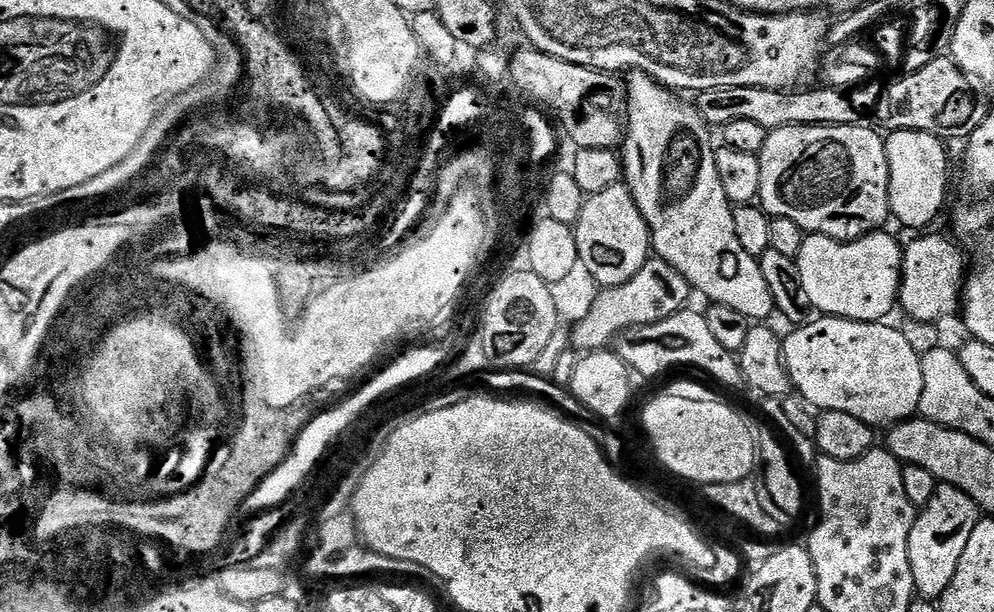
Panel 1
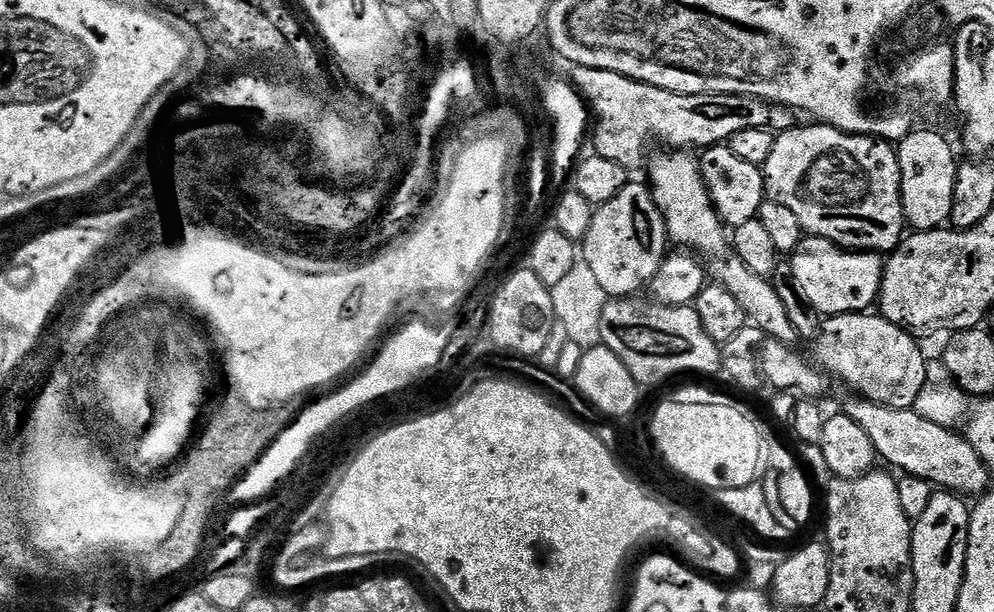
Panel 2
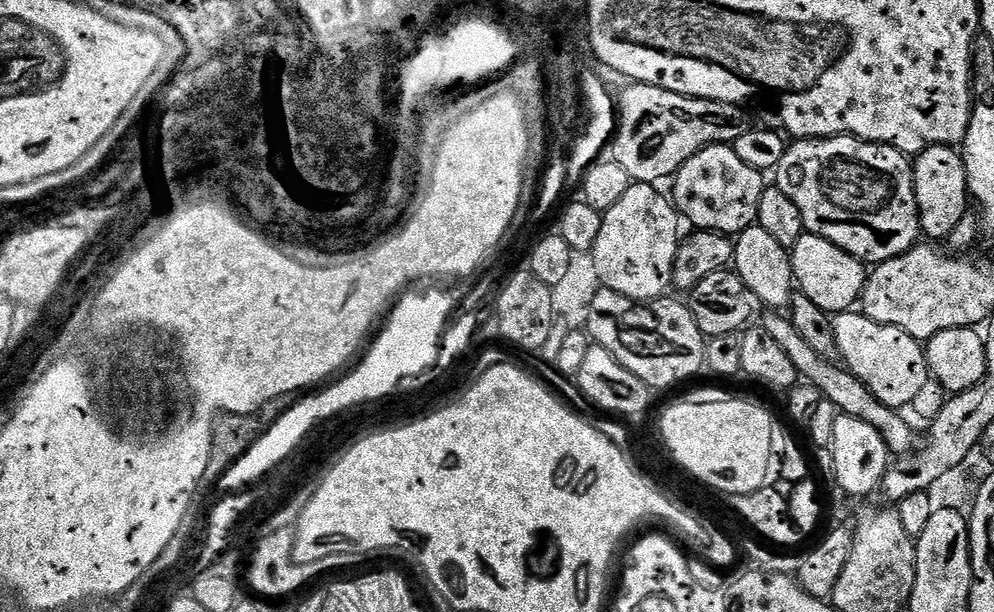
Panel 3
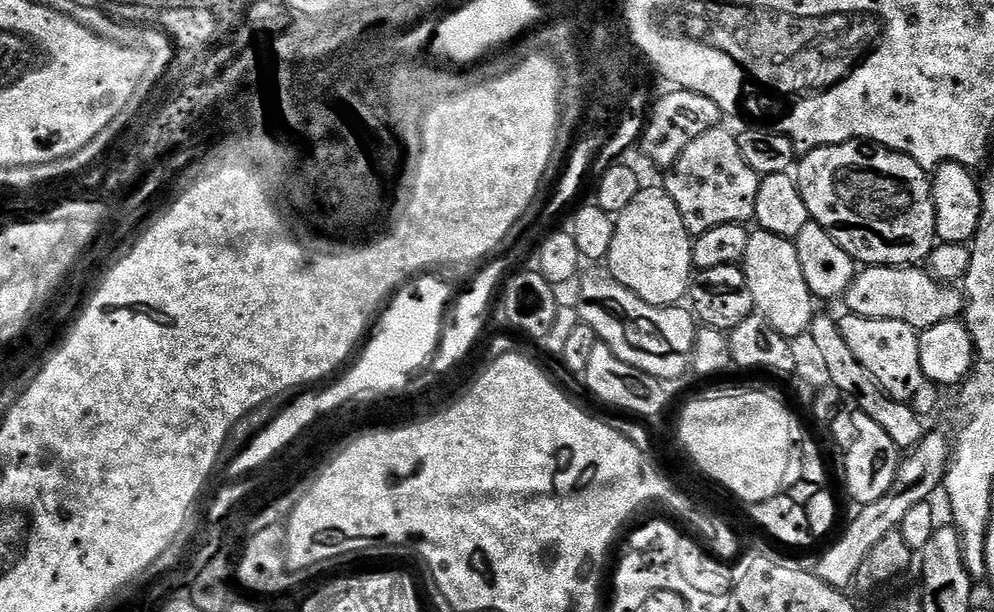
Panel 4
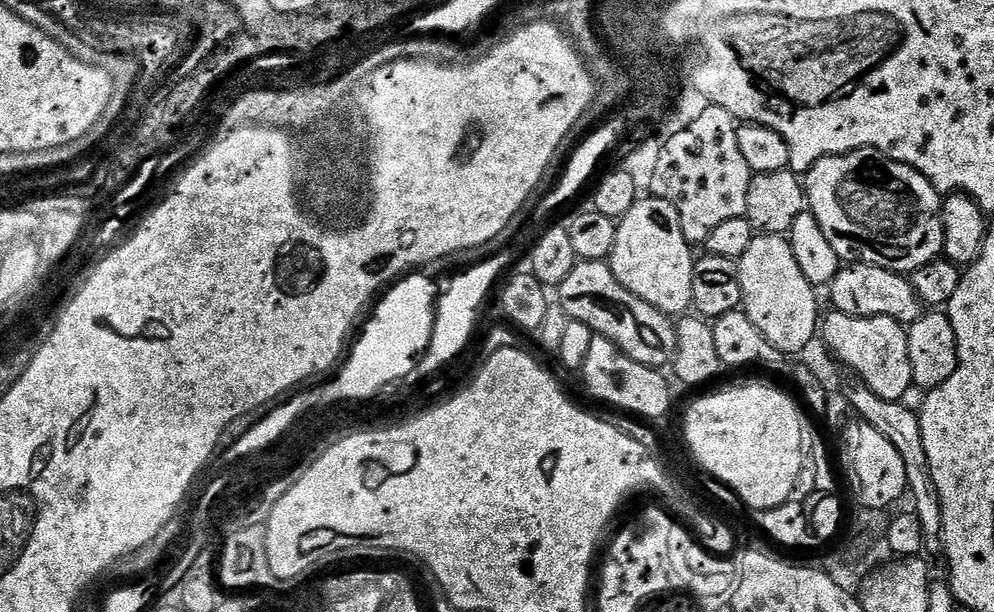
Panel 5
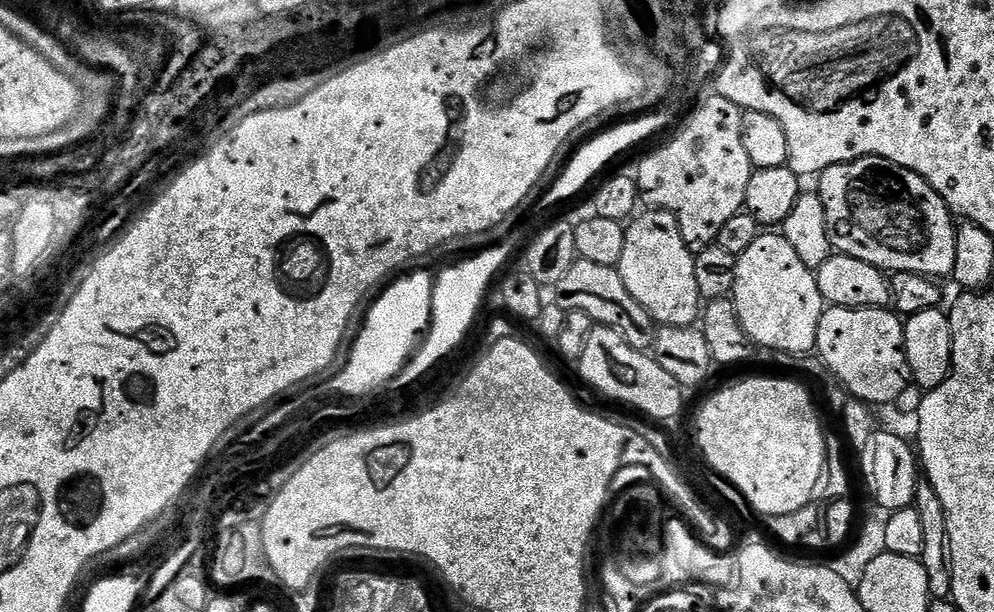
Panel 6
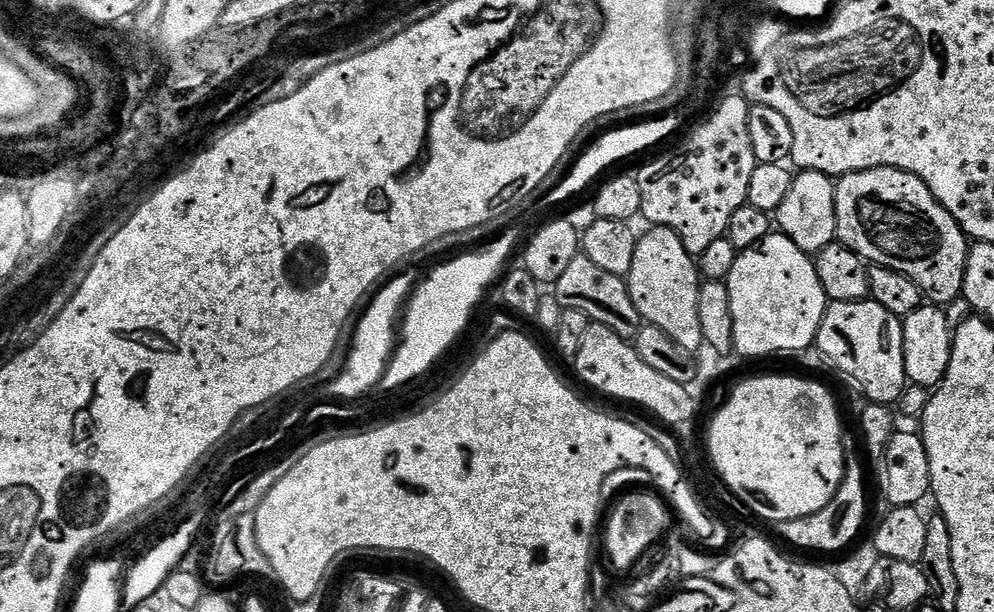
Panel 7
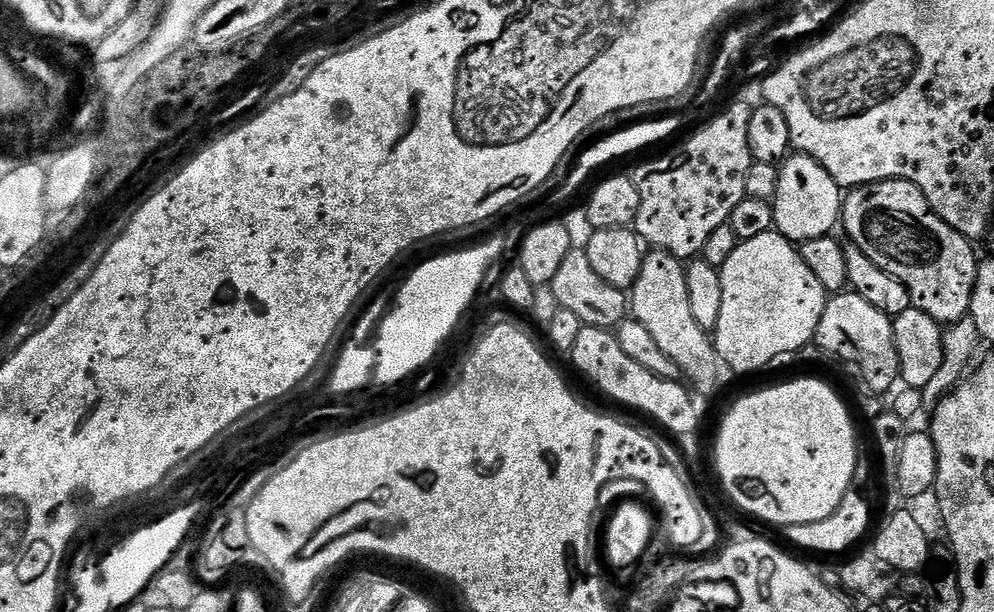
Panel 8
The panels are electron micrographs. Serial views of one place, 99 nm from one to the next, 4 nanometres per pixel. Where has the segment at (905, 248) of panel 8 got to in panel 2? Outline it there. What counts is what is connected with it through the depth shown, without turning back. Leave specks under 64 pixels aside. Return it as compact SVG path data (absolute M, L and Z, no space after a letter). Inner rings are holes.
M819 122L813 125L813 128L797 126L777 135L774 150L770 150L770 158L762 165L767 199L789 208L798 222L802 222L808 236L821 236L845 250L891 254L906 235L902 174L896 148L889 141L874 136L840 132Z

